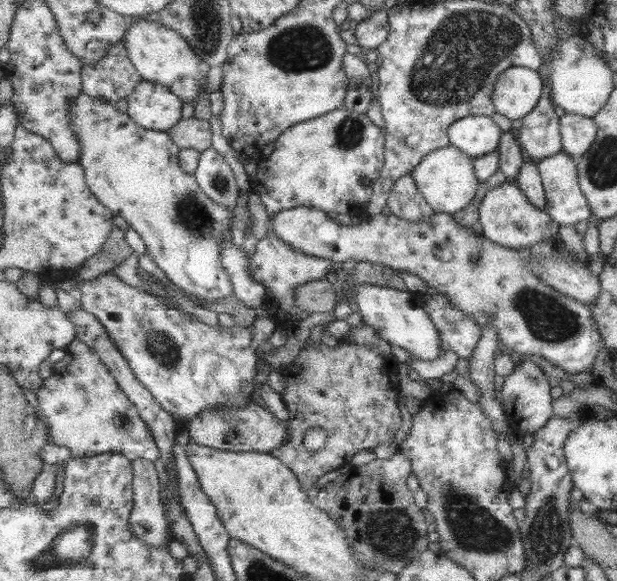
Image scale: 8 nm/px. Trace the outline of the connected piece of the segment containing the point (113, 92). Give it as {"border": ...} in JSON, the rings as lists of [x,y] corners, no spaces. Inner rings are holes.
{"border":[[[126,40],[112,48],[104,60],[83,66],[85,96],[106,97],[113,104],[128,98],[145,80],[131,59]]]}

